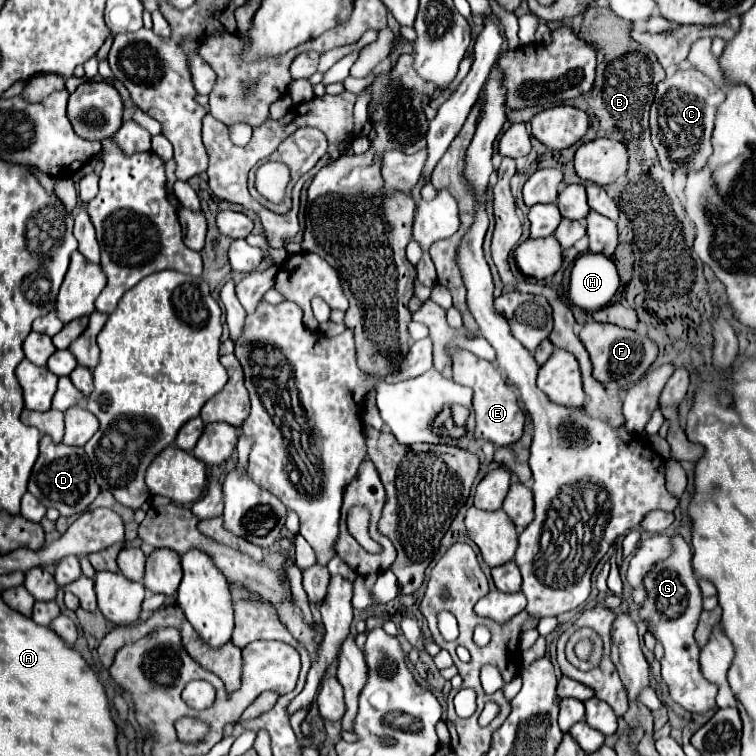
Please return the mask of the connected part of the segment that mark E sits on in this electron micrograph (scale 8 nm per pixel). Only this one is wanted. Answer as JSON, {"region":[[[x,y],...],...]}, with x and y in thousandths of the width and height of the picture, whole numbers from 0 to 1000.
{"region":[[[607,464],[599,472],[599,504],[626,515],[626,541],[628,541],[628,552],[631,552],[628,578],[631,581],[647,581],[657,591],[679,589],[689,581],[692,562],[694,562],[694,546],[687,536],[684,520],[671,509],[668,499],[663,496],[663,491],[655,480],[636,475],[620,464]]]}

